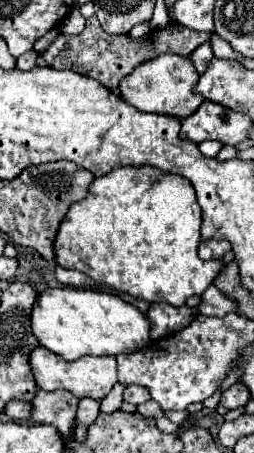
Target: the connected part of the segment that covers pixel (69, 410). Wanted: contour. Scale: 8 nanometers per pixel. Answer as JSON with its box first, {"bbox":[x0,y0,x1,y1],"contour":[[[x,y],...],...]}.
{"bbox":[32,390,78,434],"contour":[[[38,390],[34,400],[34,414],[32,418],[40,424],[52,424],[60,434],[68,434],[70,426],[74,424],[76,418],[76,406],[78,398],[72,396],[68,390]]]}

